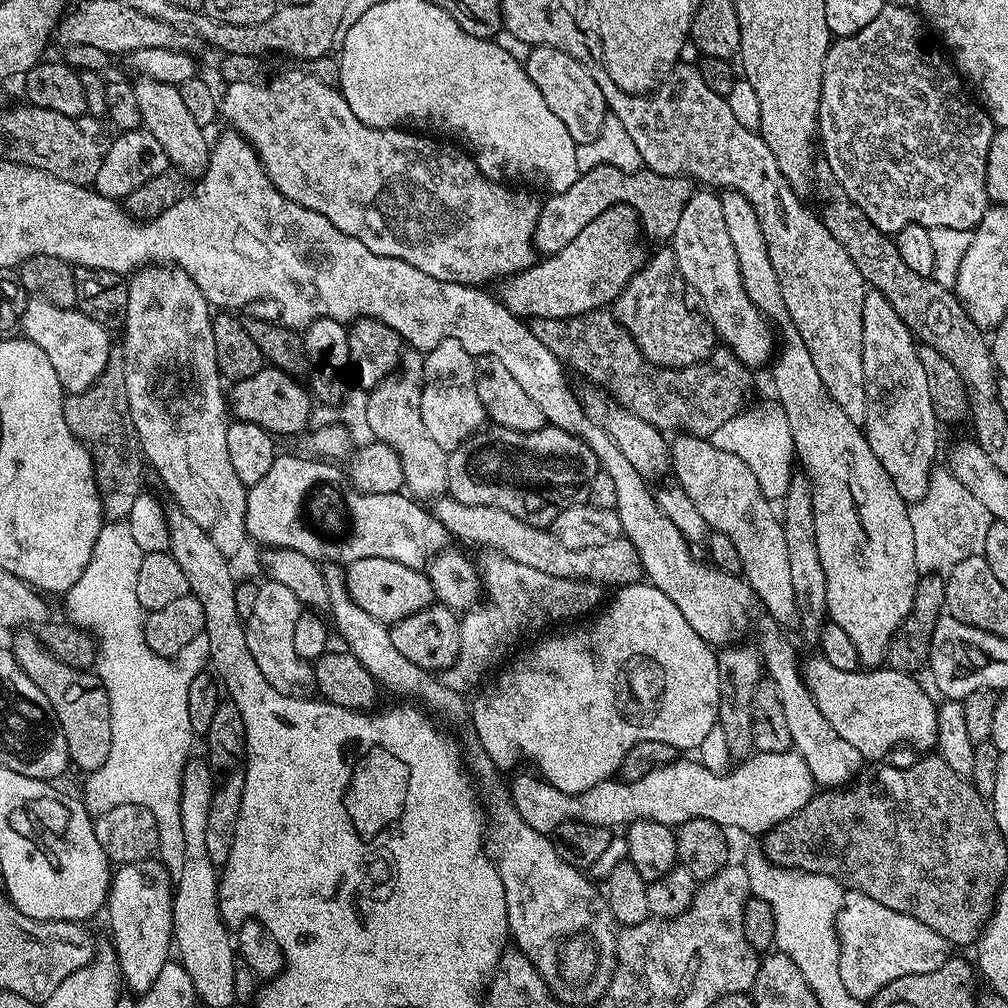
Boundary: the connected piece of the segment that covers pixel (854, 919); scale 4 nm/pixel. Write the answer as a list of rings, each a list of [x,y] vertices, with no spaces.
[[[845,891],[844,901],[836,915],[836,937],[840,943],[840,969],[842,983],[854,998],[861,1002],[871,1001],[873,996],[882,990],[882,986],[890,986],[894,978],[906,978],[906,974],[930,974],[930,970],[938,970],[950,959],[950,945],[930,926],[918,922],[910,914],[902,914],[882,906],[882,902],[874,902],[861,892]]]

